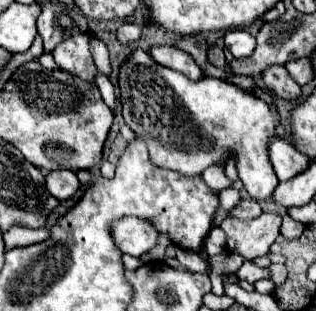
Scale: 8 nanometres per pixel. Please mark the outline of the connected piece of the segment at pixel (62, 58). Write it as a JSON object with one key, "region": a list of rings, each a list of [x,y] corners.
{"region":[[[77,34],[73,38],[67,38],[57,50],[53,50],[53,58],[57,66],[83,82],[95,84],[97,68],[93,64],[91,56],[91,36],[89,34]]]}

